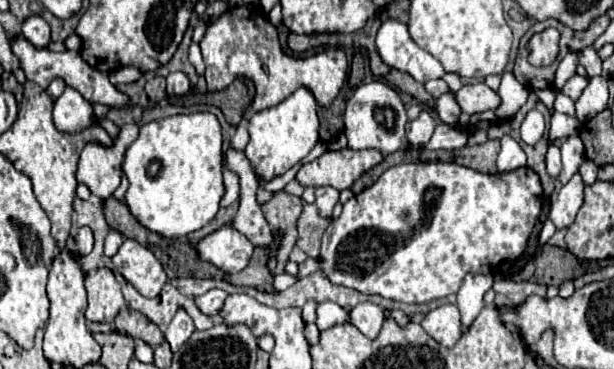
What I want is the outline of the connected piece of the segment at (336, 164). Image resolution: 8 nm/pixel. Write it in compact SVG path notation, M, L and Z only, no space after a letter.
M327 150L317 160L307 162L297 172L297 182L301 186L333 186L337 190L351 188L365 170L373 168L383 160L379 150Z

